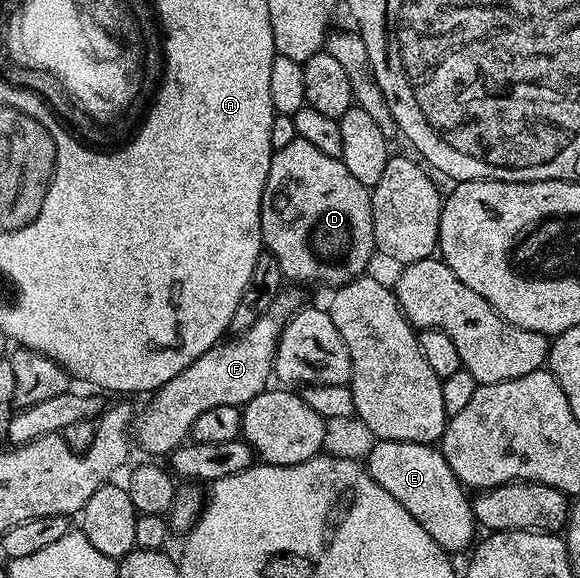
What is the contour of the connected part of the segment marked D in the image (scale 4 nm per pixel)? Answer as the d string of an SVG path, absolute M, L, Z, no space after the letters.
M297 137L292 144L270 155L268 180L262 197L262 245L276 256L283 279L319 282L337 288L367 273L370 257L375 257L370 190L343 164L341 158L324 156L308 140Z

